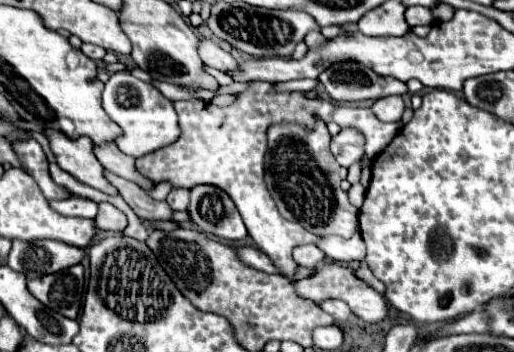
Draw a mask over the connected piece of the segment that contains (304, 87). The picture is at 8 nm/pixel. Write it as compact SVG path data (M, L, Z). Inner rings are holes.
M293 80L293 82L285 82L285 84L277 84L275 88L281 92L311 92L317 88L317 80Z

